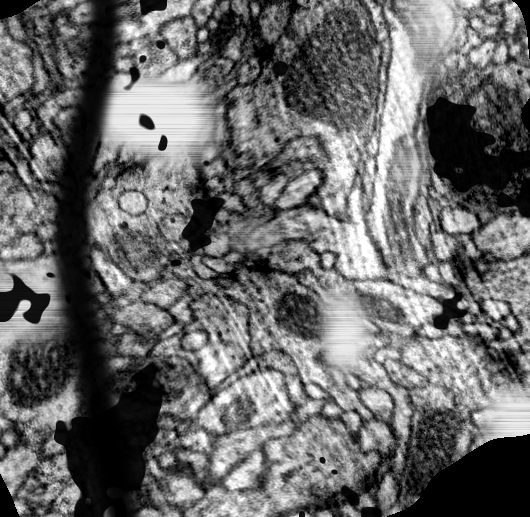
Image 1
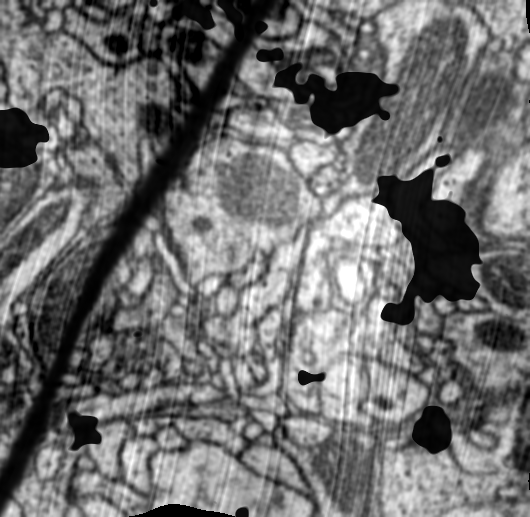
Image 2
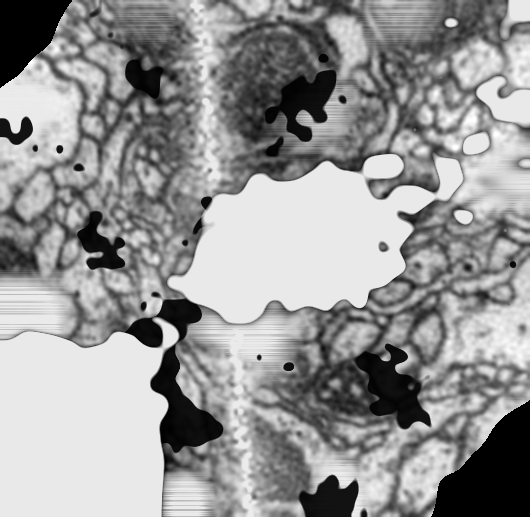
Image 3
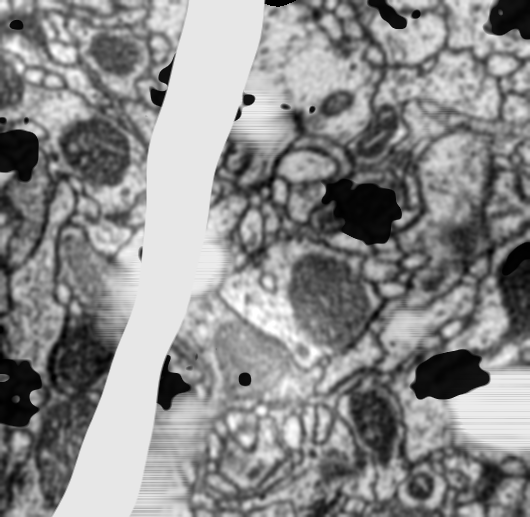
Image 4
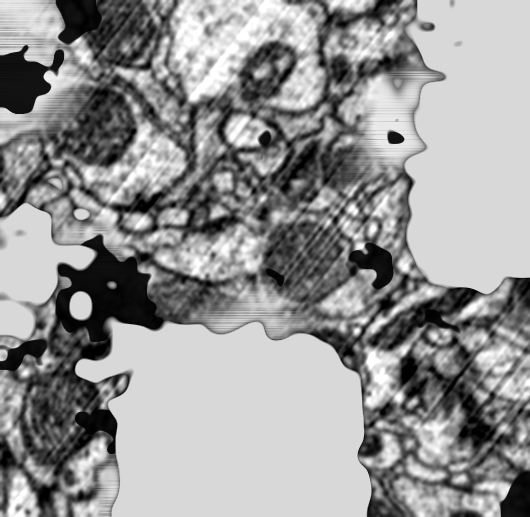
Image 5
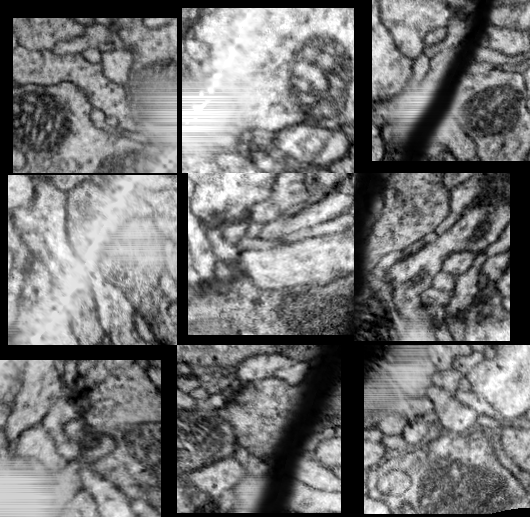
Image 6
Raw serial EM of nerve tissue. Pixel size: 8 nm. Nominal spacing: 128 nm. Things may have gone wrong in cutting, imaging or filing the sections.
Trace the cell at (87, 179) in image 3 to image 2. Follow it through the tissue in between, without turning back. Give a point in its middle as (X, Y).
(216, 430)

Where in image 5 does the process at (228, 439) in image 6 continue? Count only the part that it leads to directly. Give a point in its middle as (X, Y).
(44, 421)

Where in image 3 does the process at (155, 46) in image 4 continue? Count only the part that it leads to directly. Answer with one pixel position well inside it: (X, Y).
(502, 293)

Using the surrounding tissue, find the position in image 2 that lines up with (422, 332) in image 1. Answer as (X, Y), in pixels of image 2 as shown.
(107, 20)

